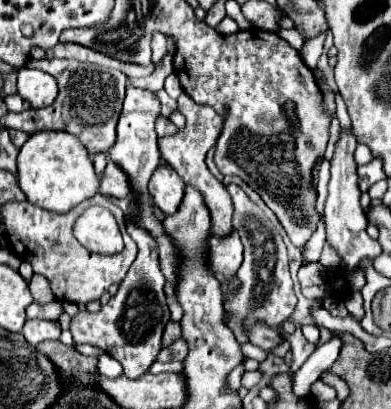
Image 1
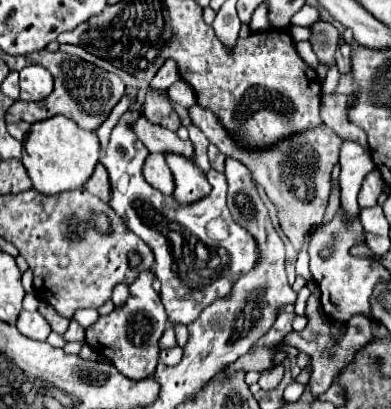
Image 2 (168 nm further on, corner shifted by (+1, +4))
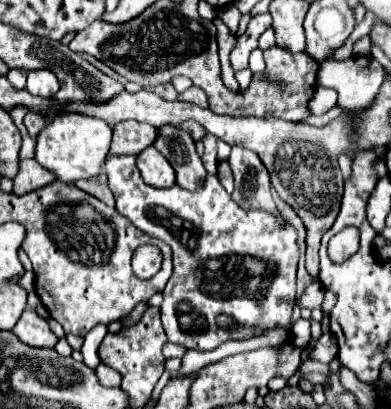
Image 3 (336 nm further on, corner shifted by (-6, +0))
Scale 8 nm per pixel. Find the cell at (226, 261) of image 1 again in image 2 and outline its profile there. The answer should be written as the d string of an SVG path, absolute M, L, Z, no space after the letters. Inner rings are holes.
M131 112L121 116L121 122L113 128L109 146L101 164L107 168L111 184L109 206L125 220L127 228L145 240L155 252L155 278L161 282L161 302L165 306L171 326L189 326L199 314L211 306L217 298L229 298L233 284L259 264L259 248L249 230L239 226L225 204L227 180L221 172L209 170L207 180L211 192L191 204L179 204L173 196L161 194L157 188L145 182L141 174L141 164L149 150L129 132L129 122L135 120ZM215 220L213 230L209 228ZM203 246L207 254L201 258L197 248Z

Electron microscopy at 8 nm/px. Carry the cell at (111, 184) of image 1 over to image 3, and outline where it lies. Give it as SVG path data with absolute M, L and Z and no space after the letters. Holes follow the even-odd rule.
M100 172L98 176L94 176L94 178L90 178L90 180L78 180L78 182L74 182L74 184L76 184L80 190L84 190L84 192L92 194L94 198L98 198L100 202L104 202L104 204L108 204L108 206L114 204L114 196L112 196L112 192L110 192L110 188L108 188L108 178L106 178L104 172Z

